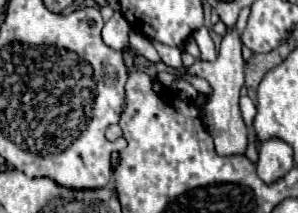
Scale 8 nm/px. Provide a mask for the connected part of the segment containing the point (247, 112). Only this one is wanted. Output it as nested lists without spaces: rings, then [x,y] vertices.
[[[242,96],[240,98],[240,112],[242,112],[244,124],[248,128],[252,128],[252,122],[254,122],[254,116],[256,116],[256,106],[254,106],[254,102],[248,96]]]

